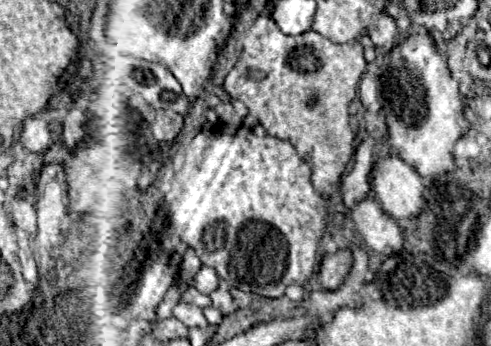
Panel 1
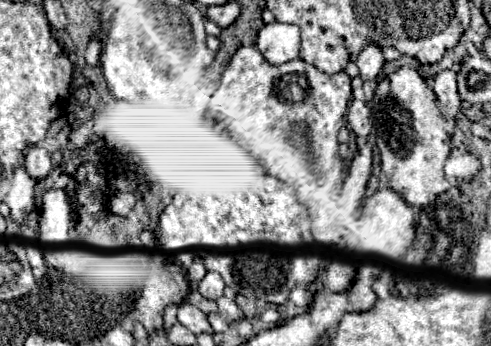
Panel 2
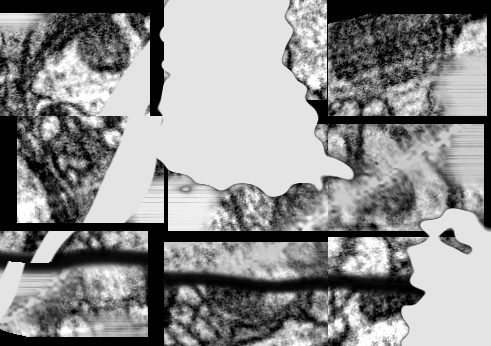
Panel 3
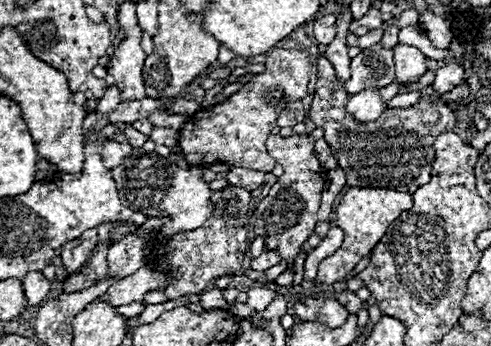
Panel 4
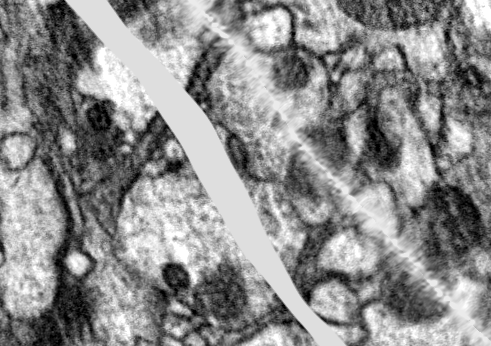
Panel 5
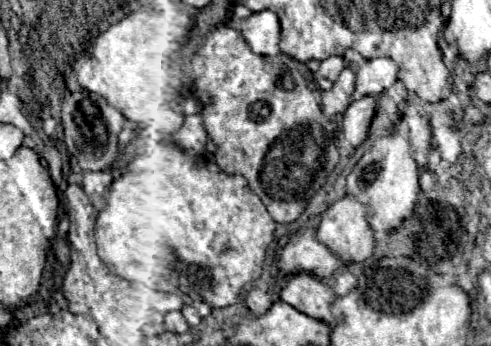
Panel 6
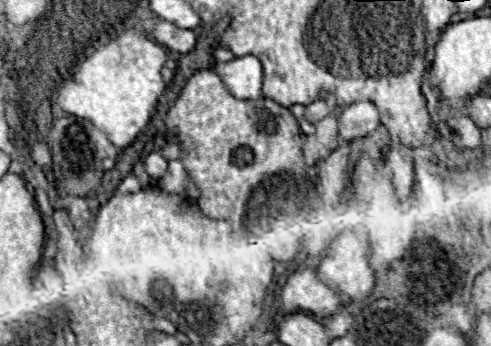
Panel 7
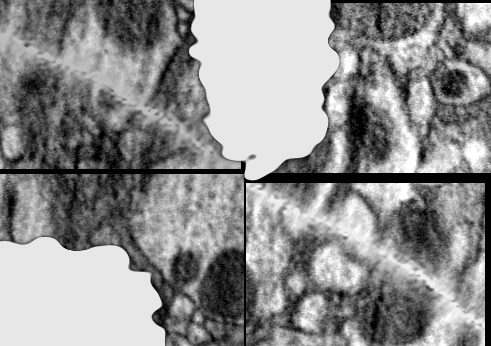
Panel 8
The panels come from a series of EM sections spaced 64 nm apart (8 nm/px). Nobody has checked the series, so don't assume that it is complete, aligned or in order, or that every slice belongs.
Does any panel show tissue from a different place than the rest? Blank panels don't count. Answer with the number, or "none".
4

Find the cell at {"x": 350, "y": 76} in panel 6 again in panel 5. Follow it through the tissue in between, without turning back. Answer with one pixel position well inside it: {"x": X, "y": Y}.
{"x": 352, "y": 90}

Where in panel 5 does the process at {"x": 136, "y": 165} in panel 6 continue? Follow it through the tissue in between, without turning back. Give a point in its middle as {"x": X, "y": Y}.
{"x": 155, "y": 168}

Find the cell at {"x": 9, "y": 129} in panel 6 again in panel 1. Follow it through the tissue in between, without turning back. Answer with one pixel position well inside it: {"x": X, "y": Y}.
{"x": 34, "y": 134}

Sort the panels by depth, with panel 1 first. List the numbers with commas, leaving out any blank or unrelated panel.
1, 2, 8, 3, 5, 7, 6

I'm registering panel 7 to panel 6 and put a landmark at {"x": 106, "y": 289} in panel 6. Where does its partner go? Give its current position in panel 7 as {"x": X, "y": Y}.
{"x": 107, "y": 309}

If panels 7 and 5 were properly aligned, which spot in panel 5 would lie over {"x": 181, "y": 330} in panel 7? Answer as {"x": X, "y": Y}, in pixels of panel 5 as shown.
{"x": 198, "y": 312}

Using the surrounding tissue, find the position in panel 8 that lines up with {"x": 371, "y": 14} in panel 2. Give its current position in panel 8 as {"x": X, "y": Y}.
{"x": 346, "y": 12}

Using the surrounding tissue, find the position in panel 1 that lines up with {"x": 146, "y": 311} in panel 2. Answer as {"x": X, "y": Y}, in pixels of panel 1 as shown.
{"x": 140, "y": 307}

